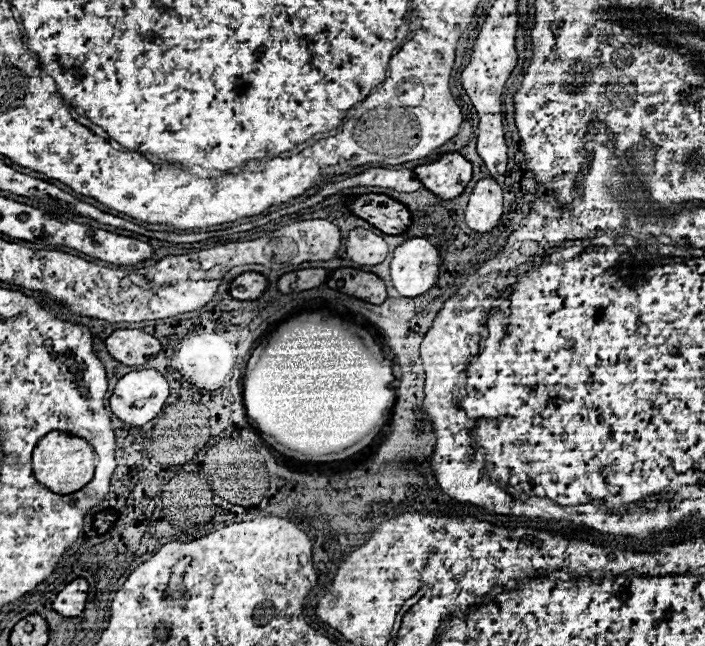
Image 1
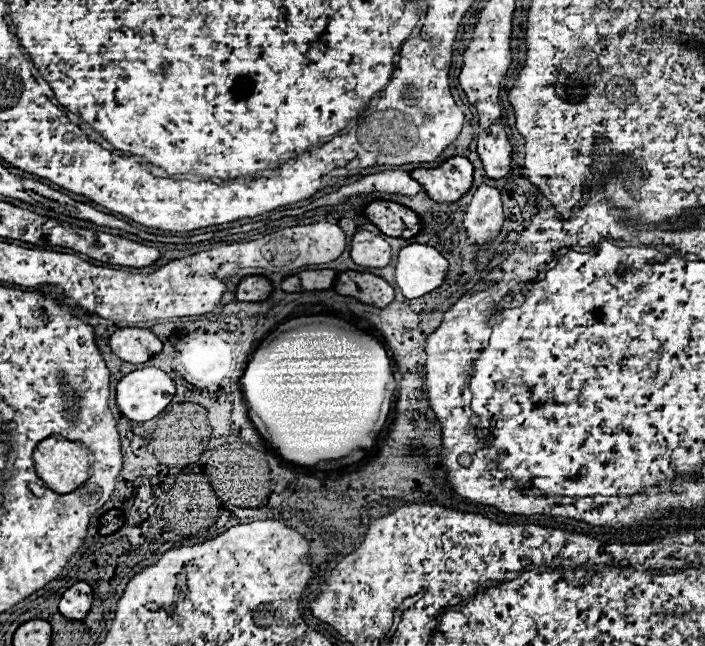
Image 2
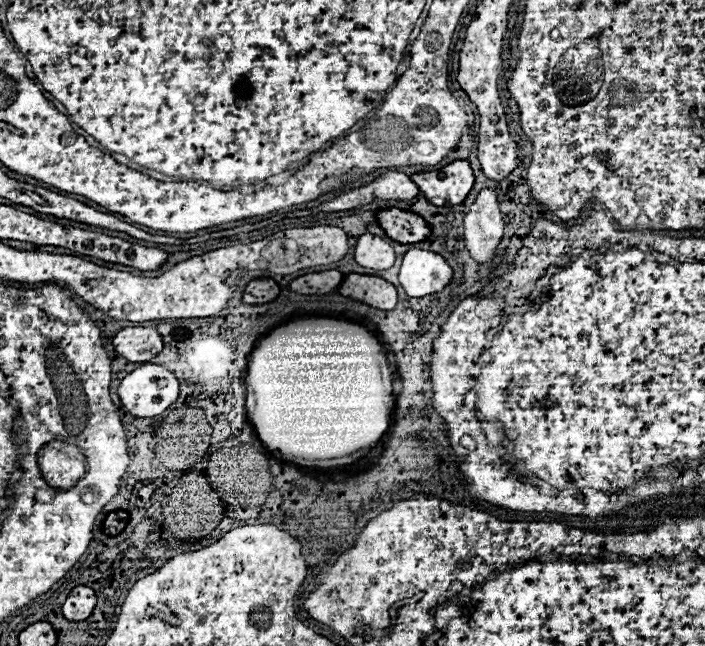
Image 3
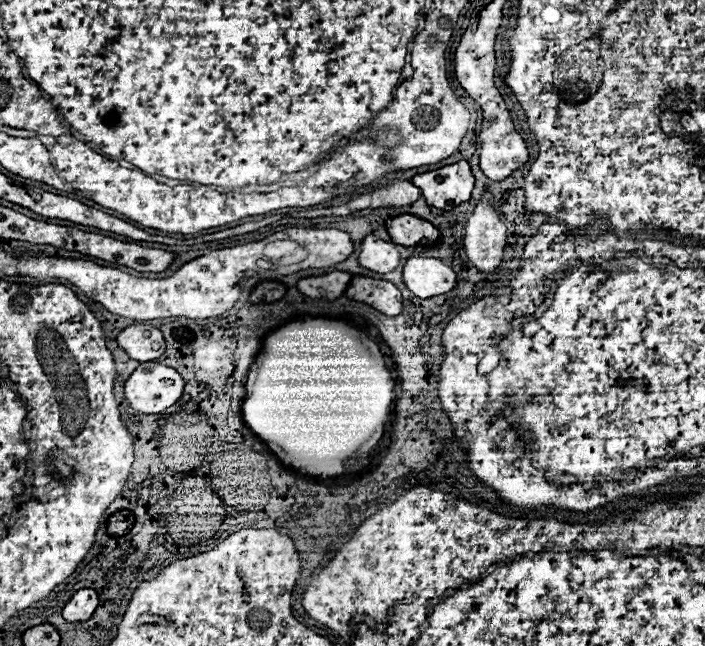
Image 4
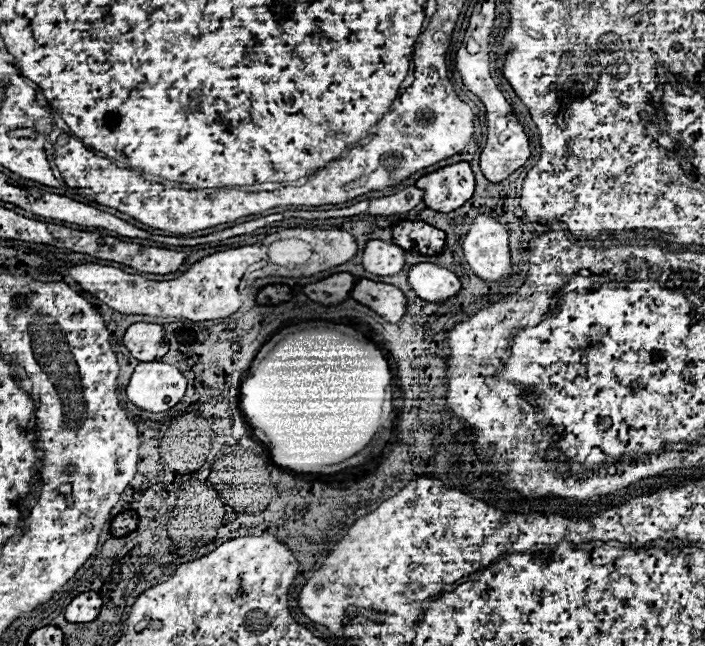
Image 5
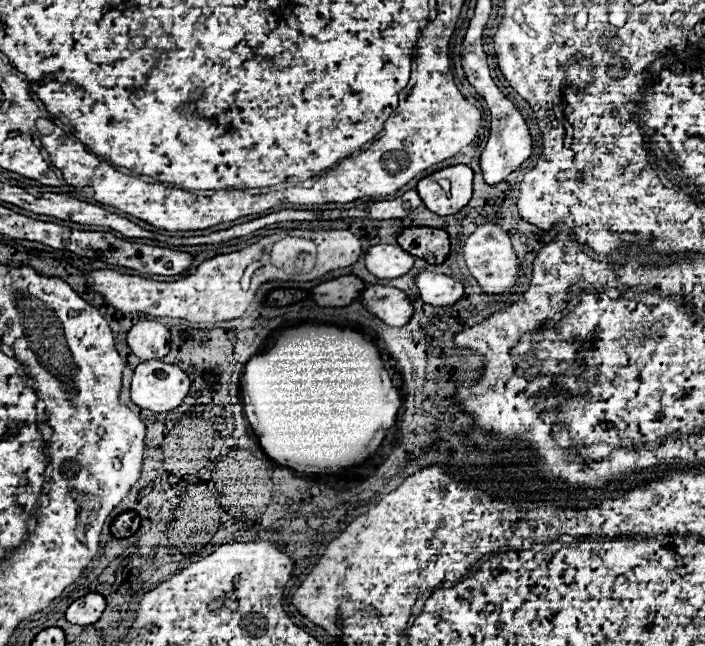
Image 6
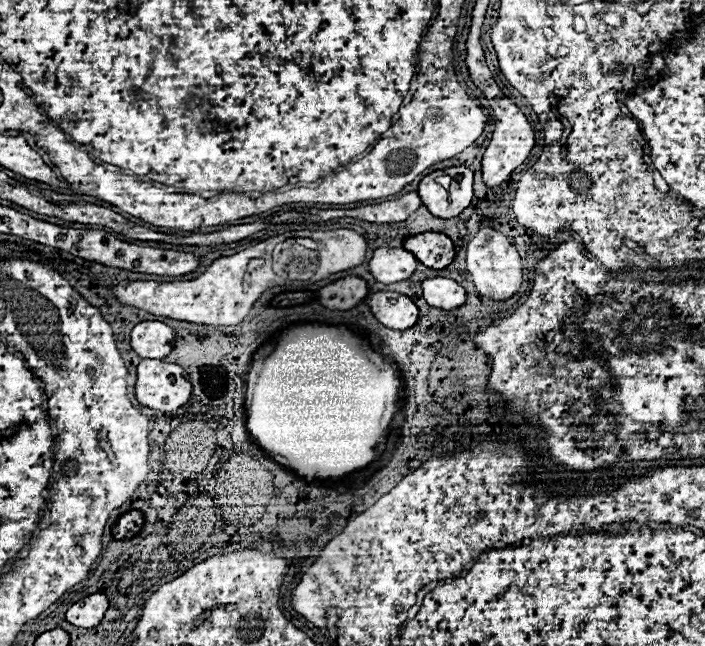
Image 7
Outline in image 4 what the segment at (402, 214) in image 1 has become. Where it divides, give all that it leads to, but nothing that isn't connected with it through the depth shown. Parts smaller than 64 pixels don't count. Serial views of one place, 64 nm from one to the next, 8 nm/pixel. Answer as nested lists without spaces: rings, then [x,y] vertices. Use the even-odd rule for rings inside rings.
[[[406,214],[406,216],[388,218],[386,228],[388,228],[388,234],[392,236],[392,242],[400,244],[400,246],[418,246],[418,244],[426,244],[426,242],[430,242],[434,246],[440,242],[438,228],[416,216]]]

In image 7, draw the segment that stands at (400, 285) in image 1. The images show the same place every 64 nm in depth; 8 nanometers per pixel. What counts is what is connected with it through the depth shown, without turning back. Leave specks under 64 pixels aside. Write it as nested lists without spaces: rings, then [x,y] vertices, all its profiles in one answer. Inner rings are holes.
[[[428,278],[422,282],[424,300],[438,310],[454,310],[466,302],[466,290],[450,278]]]

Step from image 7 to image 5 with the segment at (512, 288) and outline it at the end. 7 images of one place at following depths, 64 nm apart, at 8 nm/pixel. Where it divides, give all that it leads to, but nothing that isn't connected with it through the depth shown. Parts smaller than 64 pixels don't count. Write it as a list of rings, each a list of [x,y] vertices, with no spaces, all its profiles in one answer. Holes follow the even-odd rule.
[[[486,214],[474,220],[464,240],[464,254],[474,274],[482,278],[488,286],[494,282],[508,282],[514,272],[510,260],[508,232],[500,222]]]

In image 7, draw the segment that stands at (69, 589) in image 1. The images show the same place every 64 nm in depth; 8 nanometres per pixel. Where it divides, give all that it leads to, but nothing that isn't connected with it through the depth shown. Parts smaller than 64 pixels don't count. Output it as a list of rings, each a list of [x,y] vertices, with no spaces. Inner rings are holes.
[[[90,594],[68,608],[66,620],[78,628],[96,628],[108,610],[106,594]]]

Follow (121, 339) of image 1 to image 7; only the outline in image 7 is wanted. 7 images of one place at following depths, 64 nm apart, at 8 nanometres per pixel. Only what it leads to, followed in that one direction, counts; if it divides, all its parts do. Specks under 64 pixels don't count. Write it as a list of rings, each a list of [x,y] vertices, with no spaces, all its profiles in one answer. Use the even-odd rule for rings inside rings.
[[[140,322],[132,330],[132,348],[140,358],[164,358],[176,344],[176,332],[164,322]]]

